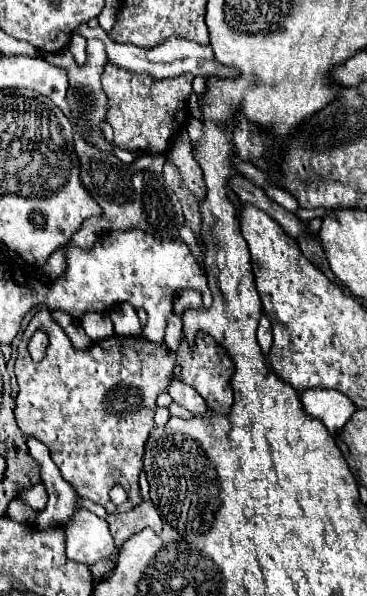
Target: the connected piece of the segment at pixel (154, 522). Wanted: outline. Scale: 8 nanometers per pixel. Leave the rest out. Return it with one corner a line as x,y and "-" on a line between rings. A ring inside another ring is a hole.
142,502
140,506
126,514
108,514
106,520
110,524
114,542
118,542
118,548
124,544
124,540
130,538
130,534
136,534
148,526
154,532
162,532
162,520
152,502

